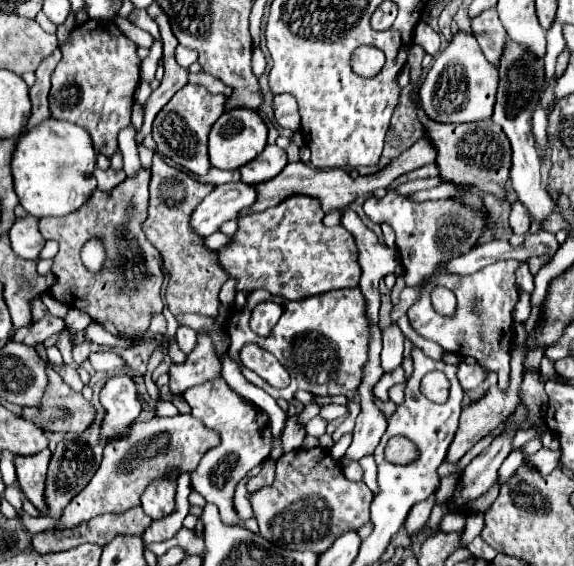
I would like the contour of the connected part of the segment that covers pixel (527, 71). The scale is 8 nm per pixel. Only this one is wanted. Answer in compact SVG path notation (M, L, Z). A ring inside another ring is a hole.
M507 39L497 69L499 69L499 89L497 89L497 103L495 103L495 111L493 111L493 121L503 127L505 135L511 141L511 149L513 149L511 183L519 195L519 201L527 207L531 217L543 223L545 217L555 207L547 189L541 187L541 173L539 173L541 159L539 159L539 153L535 147L535 137L531 131L531 115L533 115L535 105L539 103L539 99L545 91L545 85L547 85L543 59L535 59L535 55L527 55L527 51L523 51L523 47L519 47L519 43L511 43L511 39Z

